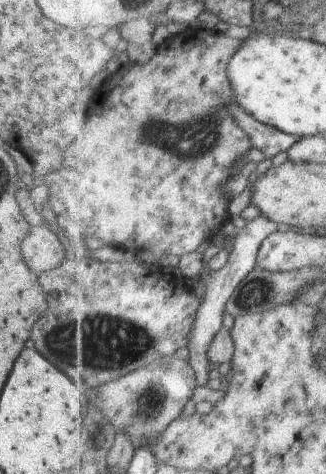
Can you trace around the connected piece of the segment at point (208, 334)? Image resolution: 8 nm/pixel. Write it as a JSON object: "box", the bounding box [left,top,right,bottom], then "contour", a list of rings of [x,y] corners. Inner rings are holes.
{"box":[187,215,279,386],"contour":[[[266,215],[253,219],[235,235],[230,259],[228,259],[226,266],[216,272],[203,270],[200,273],[199,279],[204,283],[205,293],[202,297],[202,306],[198,309],[196,321],[194,321],[193,333],[190,333],[187,348],[189,350],[190,365],[193,366],[197,374],[197,384],[200,386],[206,386],[207,383],[210,383],[210,380],[208,380],[208,374],[211,371],[210,361],[208,361],[206,353],[208,353],[208,347],[210,347],[210,343],[212,343],[216,333],[220,331],[220,328],[225,327],[224,313],[226,313],[226,307],[238,287],[257,267],[257,256],[261,250],[262,243],[268,237],[273,236],[275,232],[279,232],[279,225],[272,222]]]}

